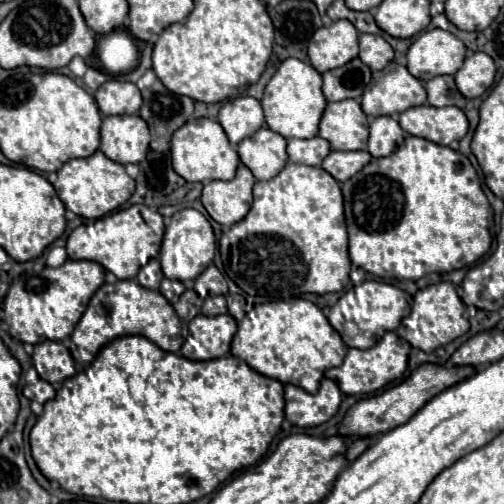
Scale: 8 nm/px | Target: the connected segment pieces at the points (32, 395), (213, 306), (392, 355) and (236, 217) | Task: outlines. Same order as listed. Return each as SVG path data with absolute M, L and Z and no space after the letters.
M38 380L38 382L34 382L34 384L24 386L22 394L24 394L28 400L36 400L36 402L44 404L44 402L50 400L56 392L54 392L54 388L52 388L46 380Z
M223 295L208 296L208 298L204 300L202 312L204 312L206 316L218 316L218 314L226 314L226 312L228 312L226 298Z
M388 332L374 348L368 348L368 350L350 348L342 366L330 368L324 376L334 380L344 394L356 394L356 396L358 394L372 394L376 390L384 388L386 384L404 376L404 372L408 368L408 352L410 352L408 342L404 342L396 332Z
M240 164L236 178L222 182L222 180L210 180L204 184L202 190L202 204L206 212L222 226L232 226L240 222L250 206L252 206L252 186L256 178L252 172Z

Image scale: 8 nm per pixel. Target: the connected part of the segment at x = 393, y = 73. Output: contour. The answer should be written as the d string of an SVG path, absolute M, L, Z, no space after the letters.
M391 63L385 70L373 72L372 78L382 80L370 84L362 96L360 104L366 116L398 116L404 110L426 102L424 84L404 66Z

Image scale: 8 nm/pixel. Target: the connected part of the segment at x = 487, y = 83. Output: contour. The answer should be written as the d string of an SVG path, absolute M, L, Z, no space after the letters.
M474 52L466 56L462 68L456 72L456 86L466 98L482 96L492 84L496 76L496 64L484 52Z

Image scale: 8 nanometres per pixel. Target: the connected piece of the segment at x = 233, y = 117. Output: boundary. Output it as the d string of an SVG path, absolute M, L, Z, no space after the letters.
M238 96L228 100L218 114L218 122L224 128L228 140L238 144L242 138L252 136L264 124L264 112L256 98Z

